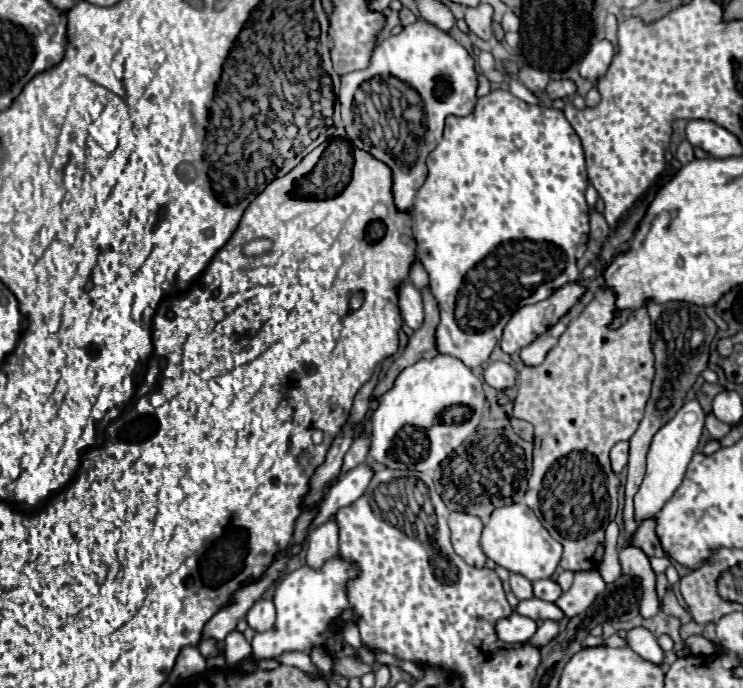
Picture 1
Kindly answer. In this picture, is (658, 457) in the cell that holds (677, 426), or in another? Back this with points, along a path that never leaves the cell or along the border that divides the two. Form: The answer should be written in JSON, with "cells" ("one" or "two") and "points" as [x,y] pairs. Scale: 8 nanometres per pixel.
{"cells":"one","points":[[667,441]]}

